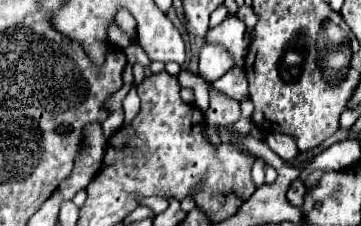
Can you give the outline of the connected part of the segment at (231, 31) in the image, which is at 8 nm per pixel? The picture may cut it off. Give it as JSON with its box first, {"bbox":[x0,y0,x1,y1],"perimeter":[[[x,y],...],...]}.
{"bbox":[205,16,249,64],"perimeter":[[[229,16],[217,28],[207,32],[205,44],[215,44],[215,46],[225,48],[233,56],[235,64],[243,64],[245,54],[247,54],[247,46],[249,46],[245,40],[245,30],[247,28],[239,18]]]}

